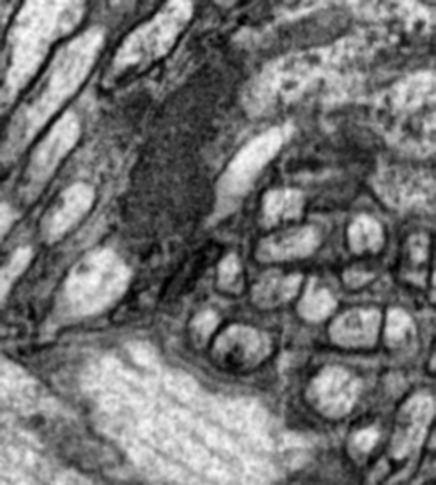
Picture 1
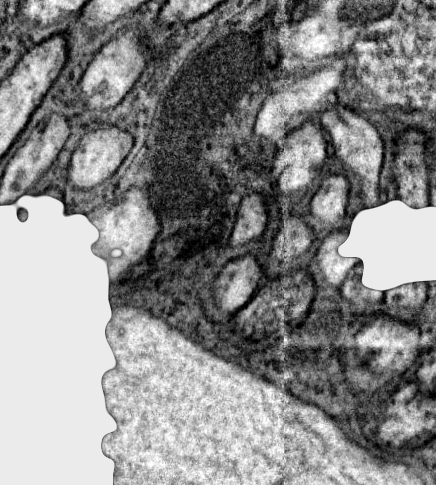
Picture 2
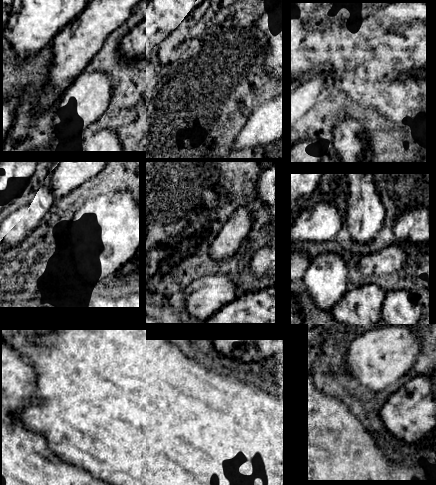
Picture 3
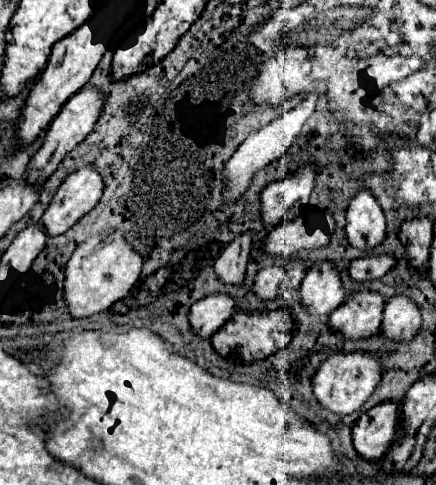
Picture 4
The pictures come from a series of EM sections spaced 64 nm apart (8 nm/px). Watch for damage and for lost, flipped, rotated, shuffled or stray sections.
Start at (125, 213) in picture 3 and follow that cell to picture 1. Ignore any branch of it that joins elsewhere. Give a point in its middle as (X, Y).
(100, 281)

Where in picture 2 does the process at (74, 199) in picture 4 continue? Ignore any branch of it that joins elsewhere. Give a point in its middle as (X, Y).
(101, 152)

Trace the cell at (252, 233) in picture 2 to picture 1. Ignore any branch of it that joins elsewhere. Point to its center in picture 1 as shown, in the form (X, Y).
(230, 272)

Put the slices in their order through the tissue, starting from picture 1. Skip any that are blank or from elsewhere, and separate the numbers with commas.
1, 4, 3, 2

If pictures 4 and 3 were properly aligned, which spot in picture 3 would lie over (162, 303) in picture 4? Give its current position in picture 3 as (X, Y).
(153, 293)

